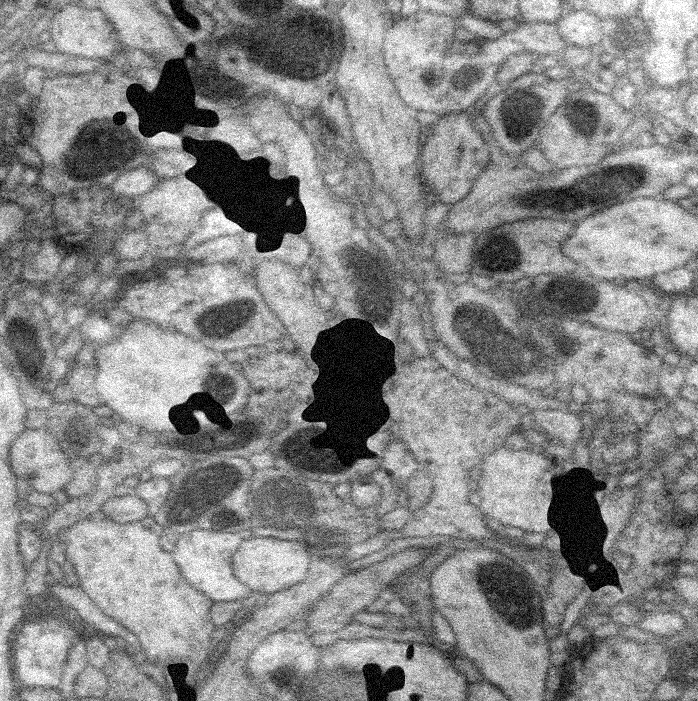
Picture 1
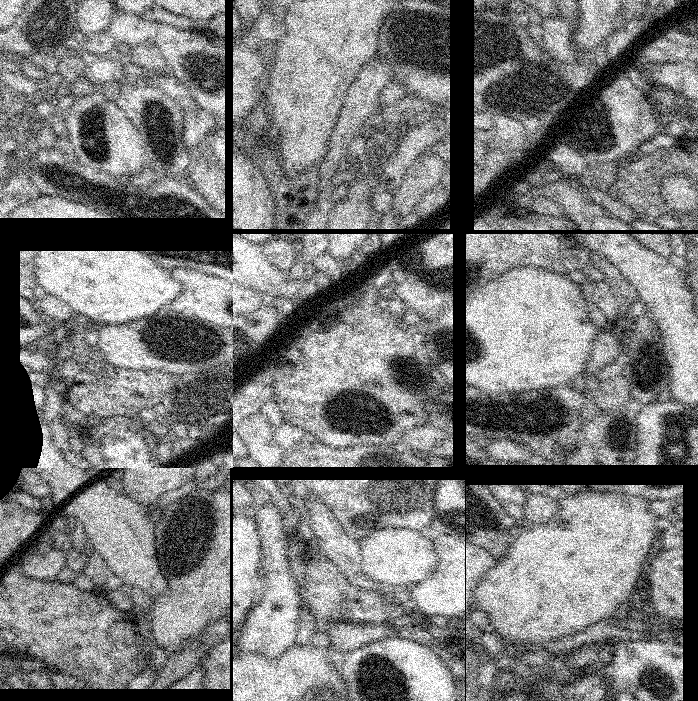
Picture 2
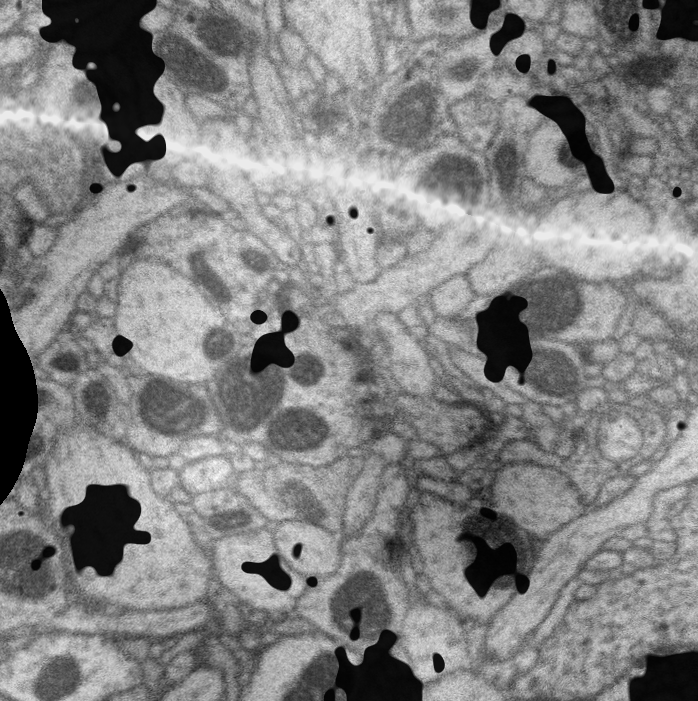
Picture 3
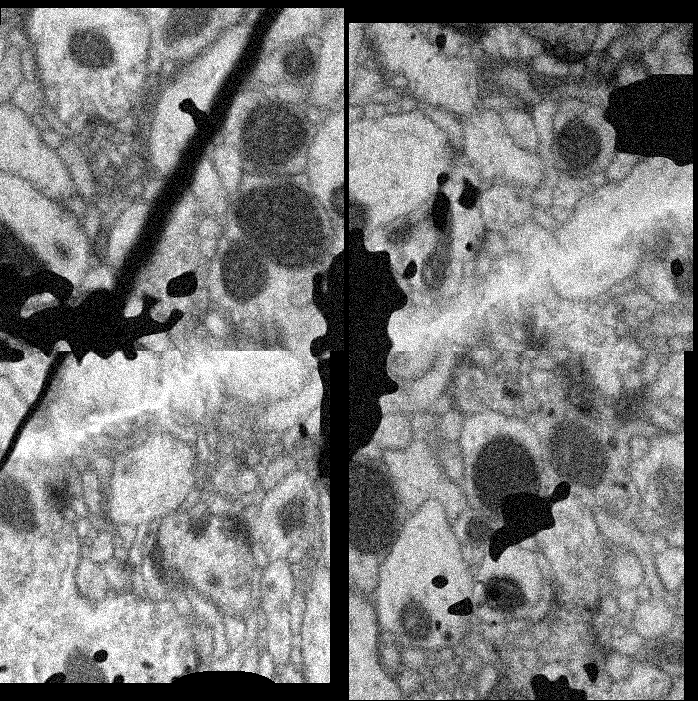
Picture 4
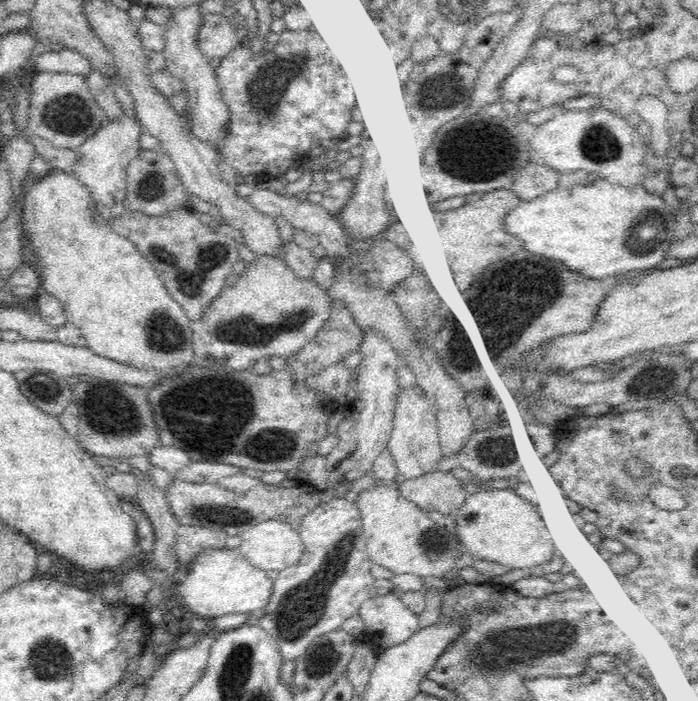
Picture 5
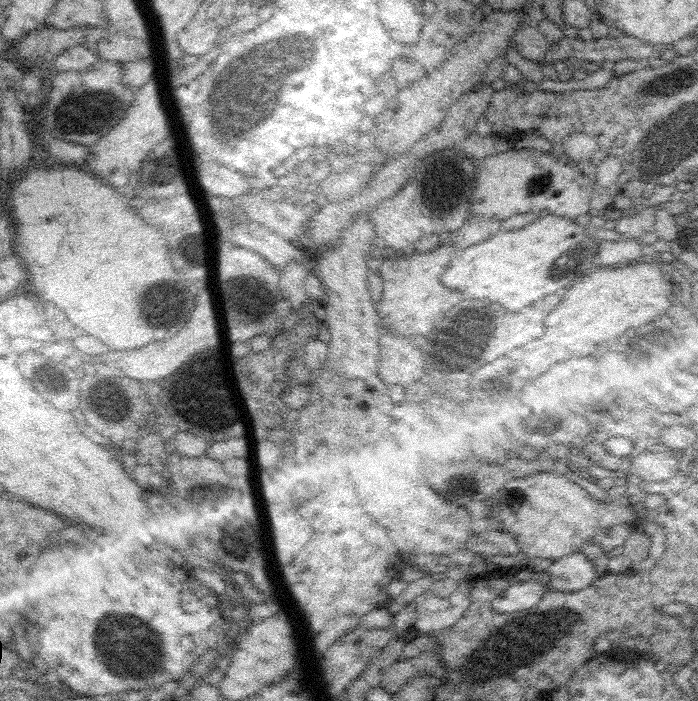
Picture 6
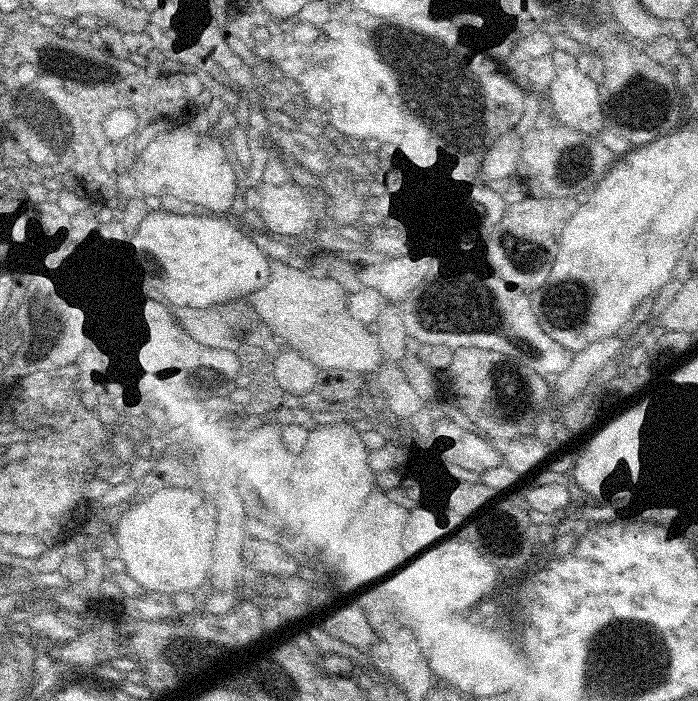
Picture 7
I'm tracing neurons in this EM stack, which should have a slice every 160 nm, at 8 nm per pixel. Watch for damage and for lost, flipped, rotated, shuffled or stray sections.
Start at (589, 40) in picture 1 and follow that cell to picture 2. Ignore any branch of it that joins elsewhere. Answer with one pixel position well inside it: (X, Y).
(92, 16)

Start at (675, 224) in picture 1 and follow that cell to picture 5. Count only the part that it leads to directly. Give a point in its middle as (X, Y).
(600, 228)

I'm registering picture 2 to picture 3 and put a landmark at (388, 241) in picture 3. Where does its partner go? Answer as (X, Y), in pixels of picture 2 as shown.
(314, 251)

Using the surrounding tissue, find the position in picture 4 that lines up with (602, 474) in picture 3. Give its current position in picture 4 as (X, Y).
(184, 539)

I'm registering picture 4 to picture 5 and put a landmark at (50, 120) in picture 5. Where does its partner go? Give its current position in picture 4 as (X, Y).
(584, 122)

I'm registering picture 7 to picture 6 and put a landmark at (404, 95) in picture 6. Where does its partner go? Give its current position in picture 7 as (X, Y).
(275, 86)

